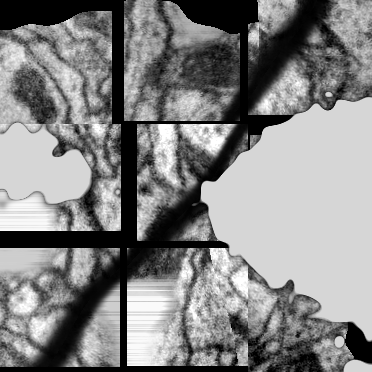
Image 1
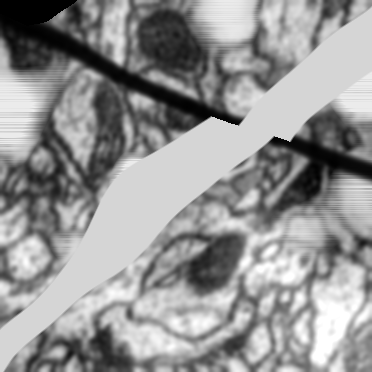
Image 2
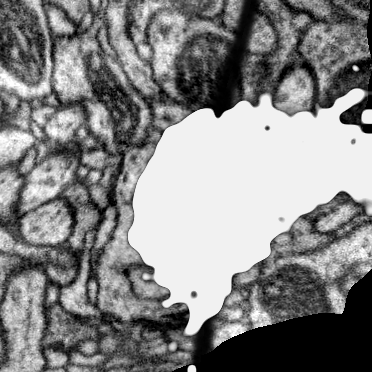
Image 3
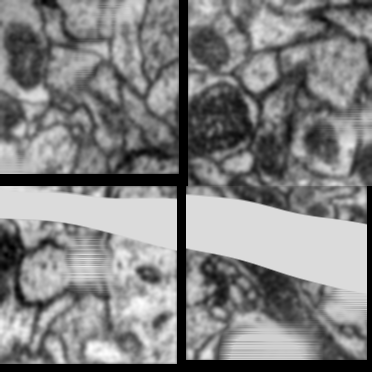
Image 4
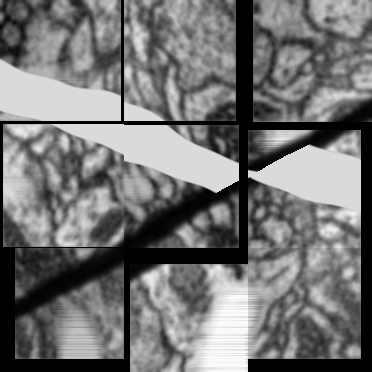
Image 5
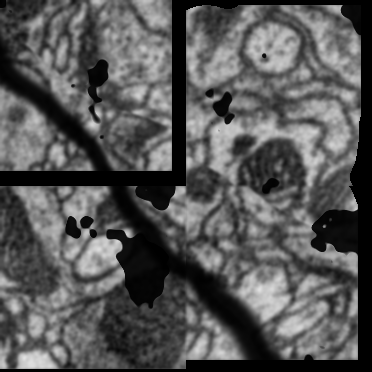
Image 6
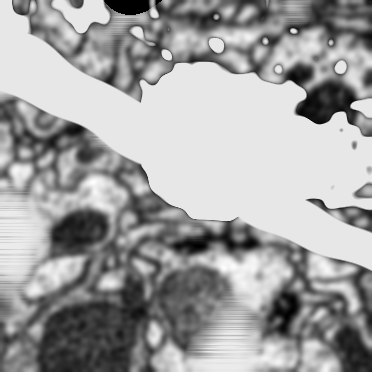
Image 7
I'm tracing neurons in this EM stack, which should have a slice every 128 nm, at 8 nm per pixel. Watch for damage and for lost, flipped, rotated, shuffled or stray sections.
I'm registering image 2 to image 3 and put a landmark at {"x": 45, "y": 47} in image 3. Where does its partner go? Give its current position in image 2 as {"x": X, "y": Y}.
{"x": 52, "y": 61}

